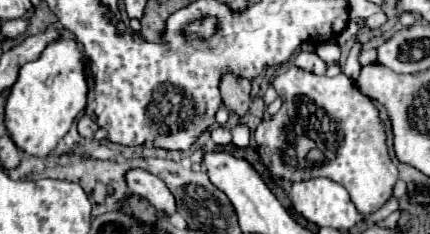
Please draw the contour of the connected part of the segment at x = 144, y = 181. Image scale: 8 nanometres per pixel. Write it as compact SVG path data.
M130 170L126 174L126 182L132 194L146 198L156 210L162 210L168 216L176 214L176 200L158 176L144 170Z

